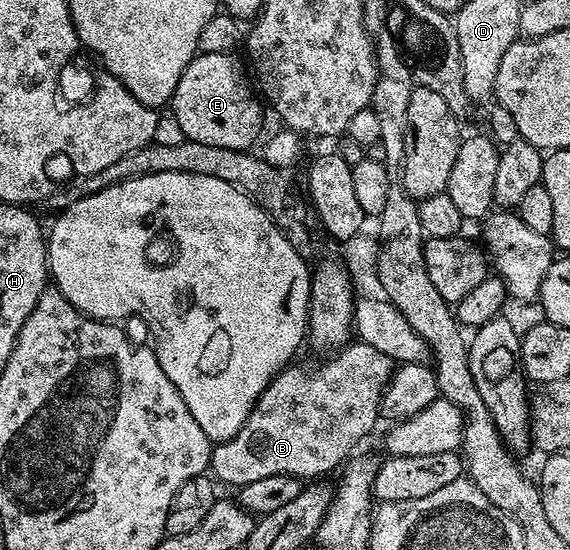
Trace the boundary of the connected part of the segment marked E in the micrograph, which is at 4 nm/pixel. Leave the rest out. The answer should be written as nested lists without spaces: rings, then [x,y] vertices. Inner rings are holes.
[[[199,53],[188,65],[188,69],[184,69],[184,77],[180,77],[180,85],[176,85],[176,93],[170,99],[168,107],[176,121],[180,123],[185,138],[200,141],[200,145],[220,145],[220,149],[237,151],[245,151],[255,146],[253,143],[257,141],[258,134],[262,131],[264,103],[248,78],[247,68],[245,66],[242,68],[234,58],[233,54]]]

